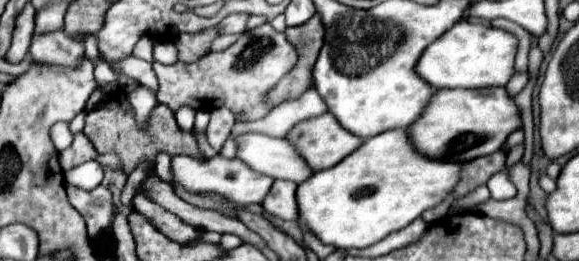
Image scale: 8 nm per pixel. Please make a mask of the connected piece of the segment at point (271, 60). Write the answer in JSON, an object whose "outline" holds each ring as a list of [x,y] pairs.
{"outline":[[[264,23],[256,29],[246,31],[228,49],[208,53],[196,63],[154,63],[154,71],[160,83],[156,99],[158,103],[168,105],[172,111],[182,105],[190,105],[194,109],[204,111],[225,106],[244,121],[256,121],[270,113],[266,95],[286,73],[290,73],[296,61],[298,53],[294,53],[294,45],[286,41],[286,35],[278,33],[270,23]]]}

